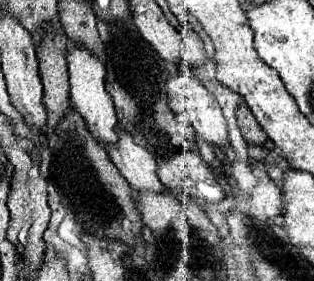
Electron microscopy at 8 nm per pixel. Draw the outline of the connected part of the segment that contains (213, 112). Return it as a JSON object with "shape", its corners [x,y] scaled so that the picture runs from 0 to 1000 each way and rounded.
{"shape":[[[570,256],[557,278],[538,278],[532,327],[545,377],[583,377],[602,406],[627,491],[704,541],[736,520],[723,491],[723,427],[704,377],[608,256]]]}

